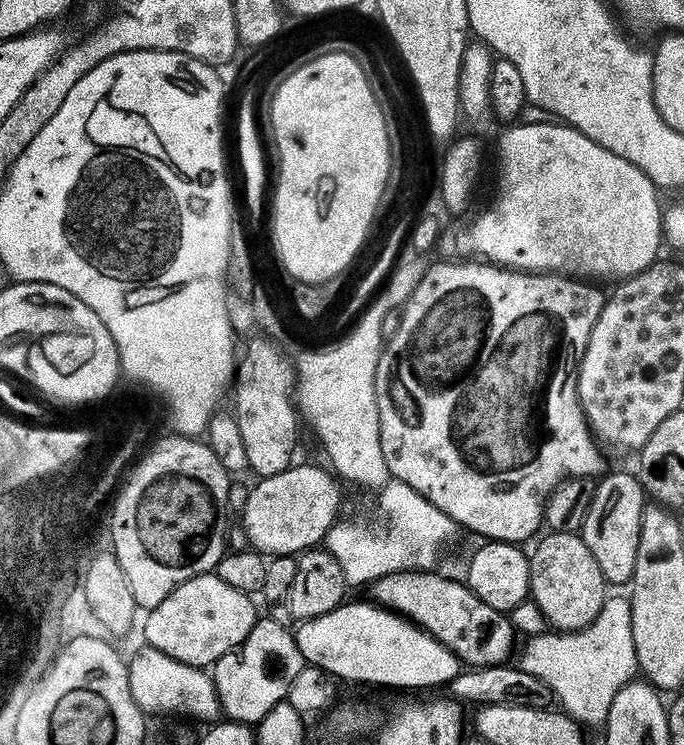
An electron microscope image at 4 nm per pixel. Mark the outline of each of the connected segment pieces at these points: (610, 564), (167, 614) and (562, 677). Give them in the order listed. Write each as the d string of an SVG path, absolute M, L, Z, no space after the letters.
M635 471L610 472L595 481L592 501L584 516L582 535L605 581L609 585L627 585L634 574L634 558L638 558L638 534L642 530L646 493Z
M215 574L195 576L182 582L144 620L147 647L161 648L176 660L187 659L190 666L207 669L217 658L237 648L256 624L256 604L249 593L234 590Z
M609 595L590 626L579 628L577 632L545 630L541 636L527 637L523 643L518 648L518 667L544 683L562 711L585 729L603 729L608 723L614 694L638 676L632 602L627 595Z

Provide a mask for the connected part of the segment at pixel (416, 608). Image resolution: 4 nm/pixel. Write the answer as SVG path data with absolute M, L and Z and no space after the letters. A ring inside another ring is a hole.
M417 570L386 574L372 581L371 599L380 607L399 613L422 631L428 632L442 646L452 651L461 665L469 669L489 668L505 663L511 652L513 655L518 640L511 619L505 613L494 610L494 606L486 606L478 594L468 589L467 583L447 580L438 573L436 570Z

